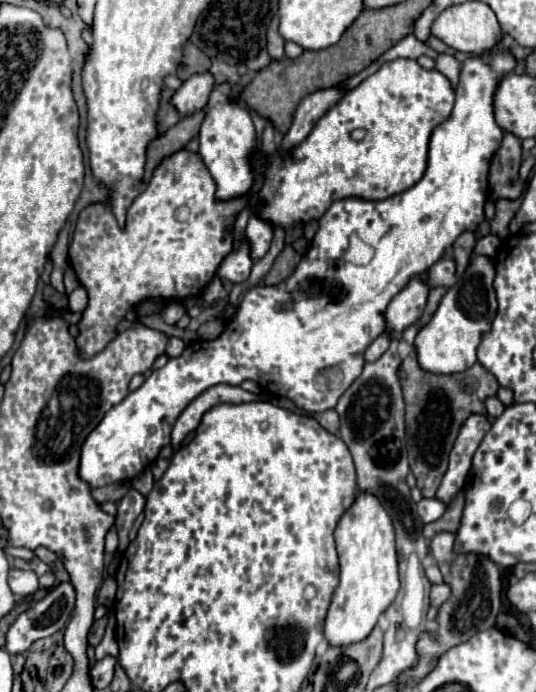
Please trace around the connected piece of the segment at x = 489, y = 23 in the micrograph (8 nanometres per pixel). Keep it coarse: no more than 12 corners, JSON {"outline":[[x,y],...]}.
{"outline":[[481,1],[447,7],[431,33],[455,51],[489,53],[501,39]]}

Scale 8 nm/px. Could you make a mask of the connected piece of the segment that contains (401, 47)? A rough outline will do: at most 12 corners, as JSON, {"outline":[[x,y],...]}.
{"outline":[[413,33],[397,41],[371,67],[343,83],[345,89],[357,87],[387,61],[419,59],[438,53],[421,43]]}

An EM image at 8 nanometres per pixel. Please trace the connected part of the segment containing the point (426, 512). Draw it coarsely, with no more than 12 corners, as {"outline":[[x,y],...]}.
{"outline":[[421,499],[417,511],[423,523],[445,513],[439,499]]}

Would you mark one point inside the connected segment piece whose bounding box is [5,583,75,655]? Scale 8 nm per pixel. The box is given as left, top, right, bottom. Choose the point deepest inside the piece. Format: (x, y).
(49, 615)

